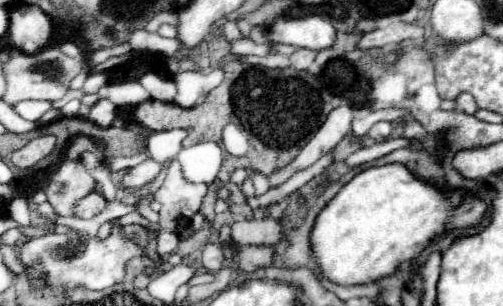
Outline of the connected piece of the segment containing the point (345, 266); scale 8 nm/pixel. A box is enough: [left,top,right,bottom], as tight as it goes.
[311,164,487,286]

